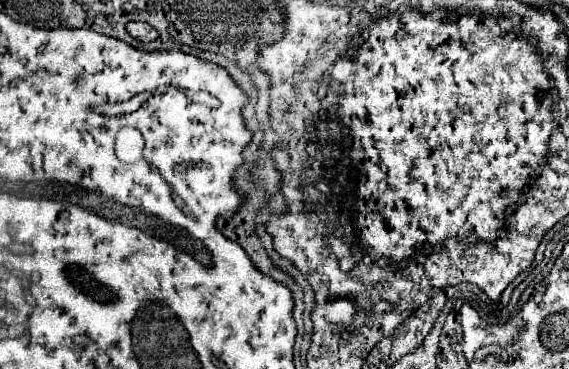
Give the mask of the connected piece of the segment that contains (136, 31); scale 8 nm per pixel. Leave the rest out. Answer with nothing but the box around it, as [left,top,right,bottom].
[127,22,159,42]

